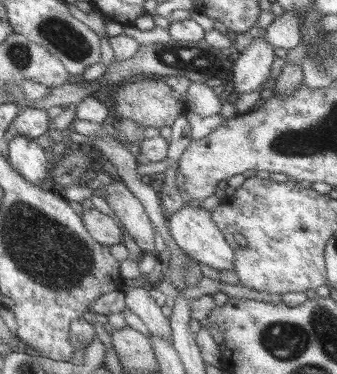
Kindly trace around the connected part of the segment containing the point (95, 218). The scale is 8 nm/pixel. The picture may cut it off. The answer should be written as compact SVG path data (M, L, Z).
M95 208L84 209L84 222L87 224L88 231L100 242L108 247L122 244L126 240L126 234L120 226L120 221Z

